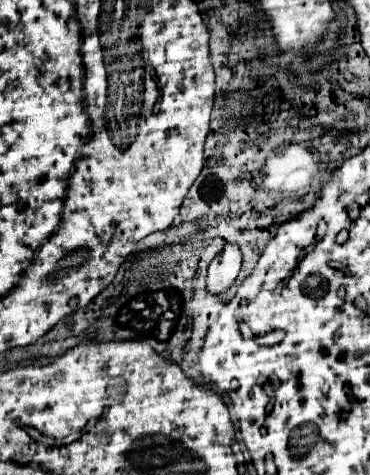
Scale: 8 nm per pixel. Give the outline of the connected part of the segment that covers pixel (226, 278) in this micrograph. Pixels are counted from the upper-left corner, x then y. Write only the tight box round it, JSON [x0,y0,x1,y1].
[208,245,242,295]

